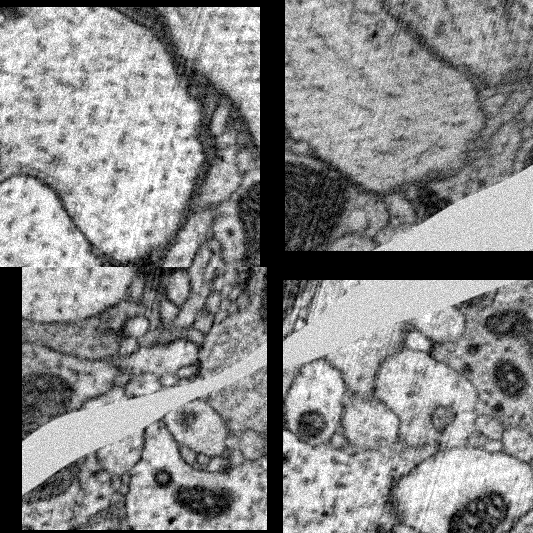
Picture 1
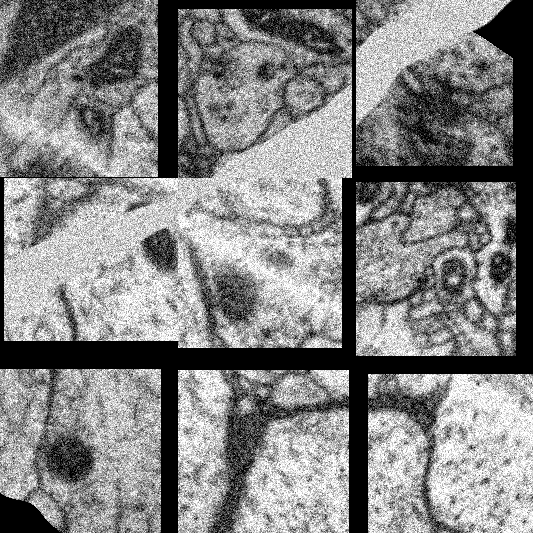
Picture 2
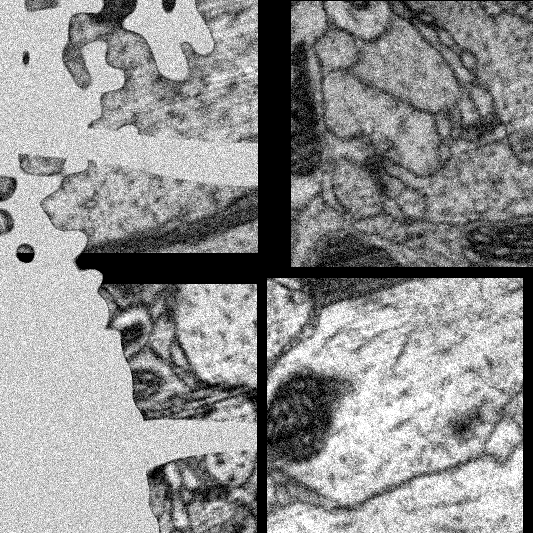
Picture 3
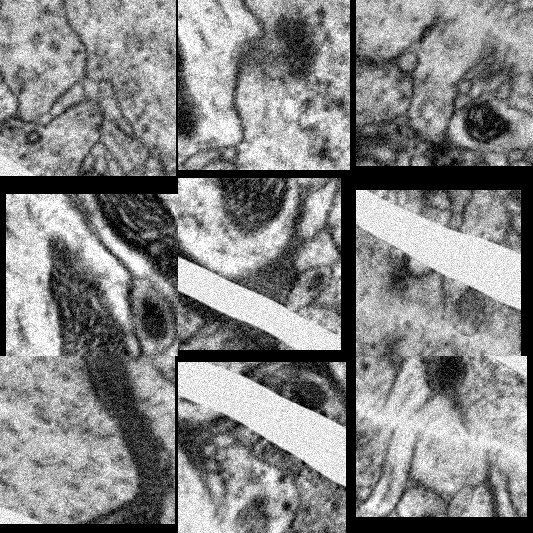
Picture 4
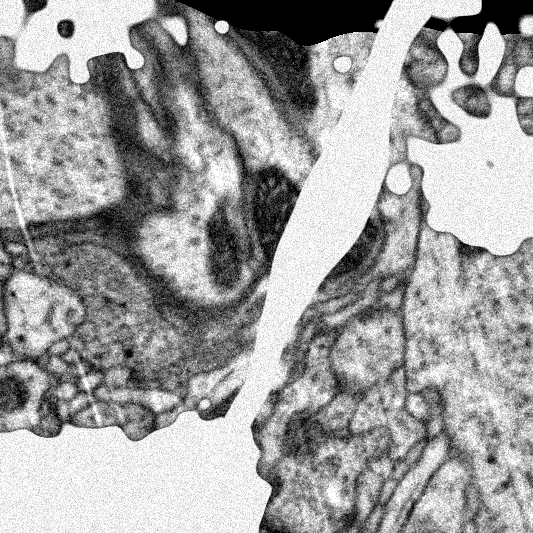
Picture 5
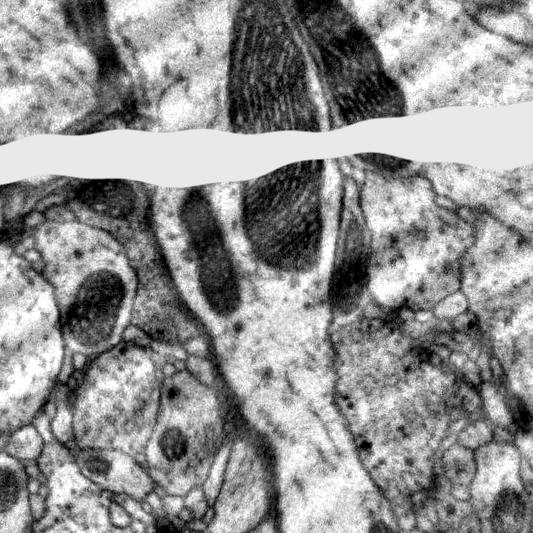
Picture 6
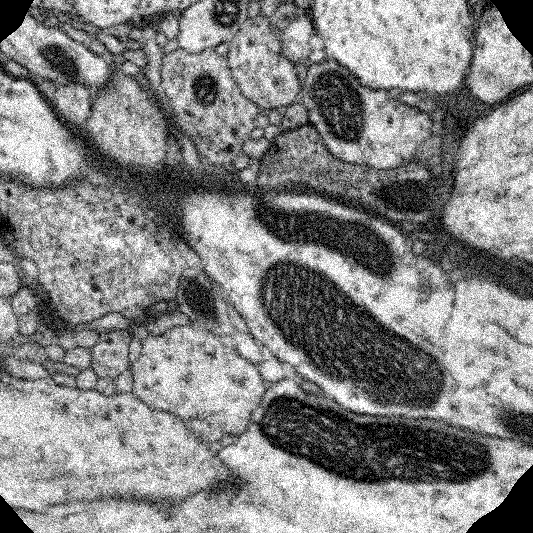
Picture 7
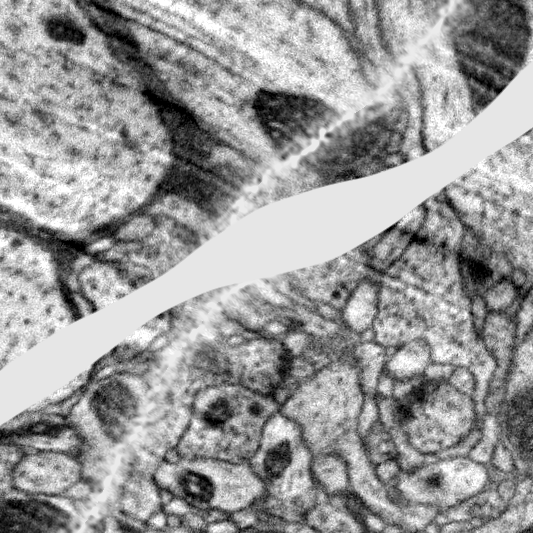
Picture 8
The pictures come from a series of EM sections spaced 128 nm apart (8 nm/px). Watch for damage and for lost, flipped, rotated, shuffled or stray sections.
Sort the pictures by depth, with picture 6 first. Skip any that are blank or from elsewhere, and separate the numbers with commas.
6, 7, 4, 5, 8, 3, 2, 1

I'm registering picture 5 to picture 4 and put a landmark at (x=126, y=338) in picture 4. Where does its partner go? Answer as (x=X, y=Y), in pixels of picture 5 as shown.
(x=254, y=229)

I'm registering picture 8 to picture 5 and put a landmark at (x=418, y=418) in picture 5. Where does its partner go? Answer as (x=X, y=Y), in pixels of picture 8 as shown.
(x=491, y=315)

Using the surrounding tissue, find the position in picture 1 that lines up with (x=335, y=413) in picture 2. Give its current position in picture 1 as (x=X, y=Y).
(x=156, y=210)

